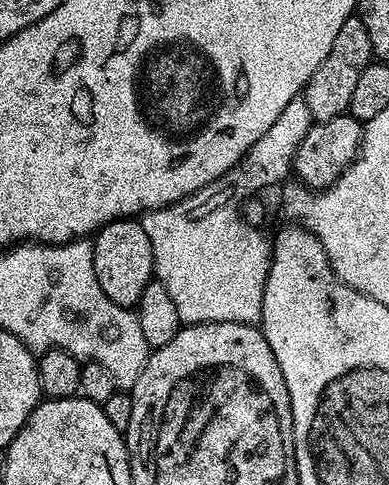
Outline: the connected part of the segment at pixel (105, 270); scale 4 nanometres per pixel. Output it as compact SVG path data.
M135 219L110 221L98 233L94 234L93 267L97 271L97 283L101 283L101 291L113 299L113 303L128 307L138 306L141 291L153 280L154 259L153 247L149 237L142 230L140 222Z

